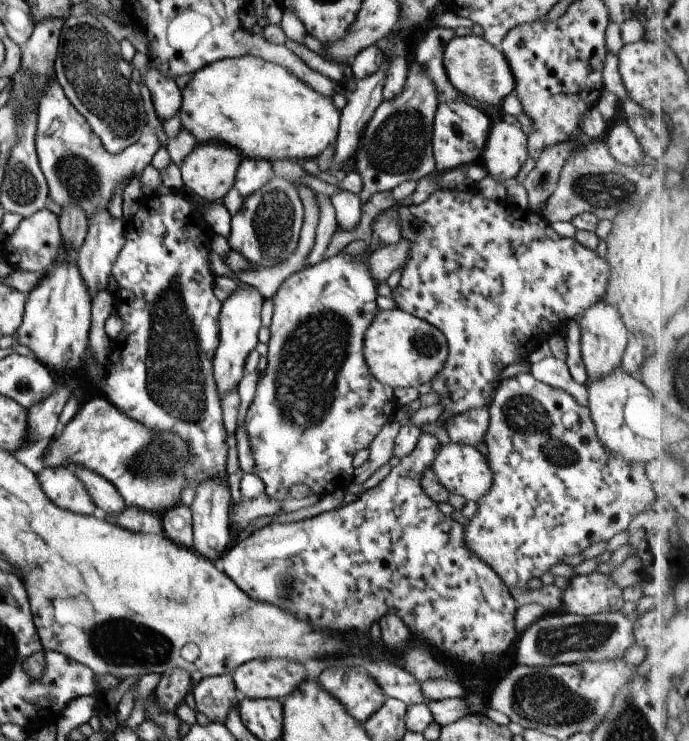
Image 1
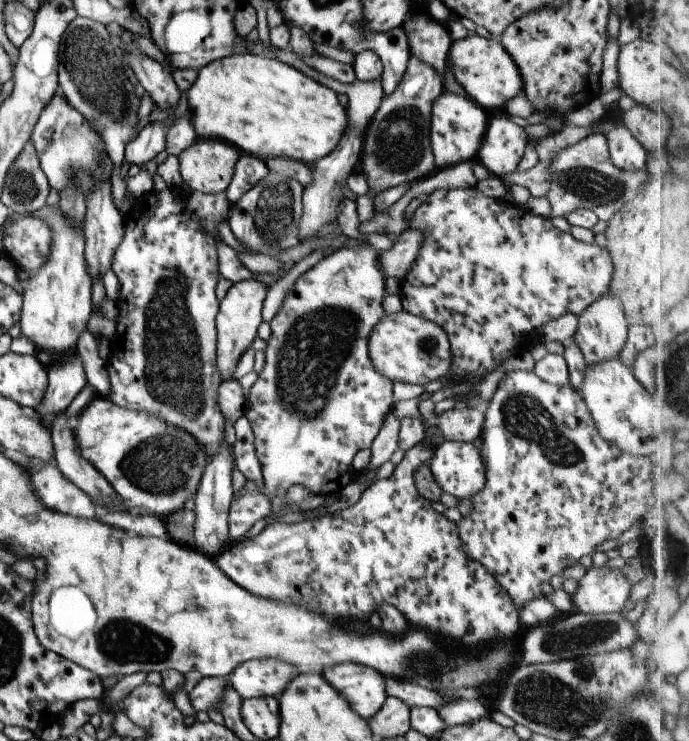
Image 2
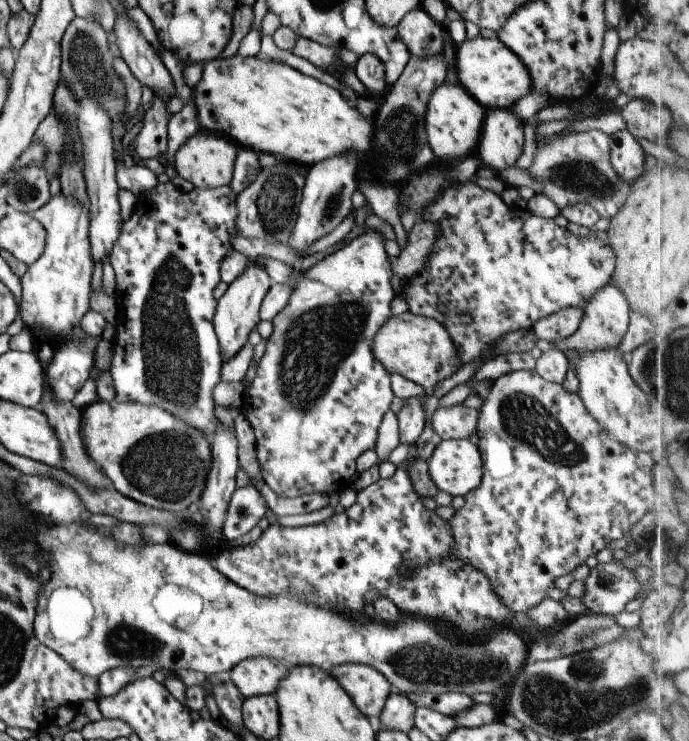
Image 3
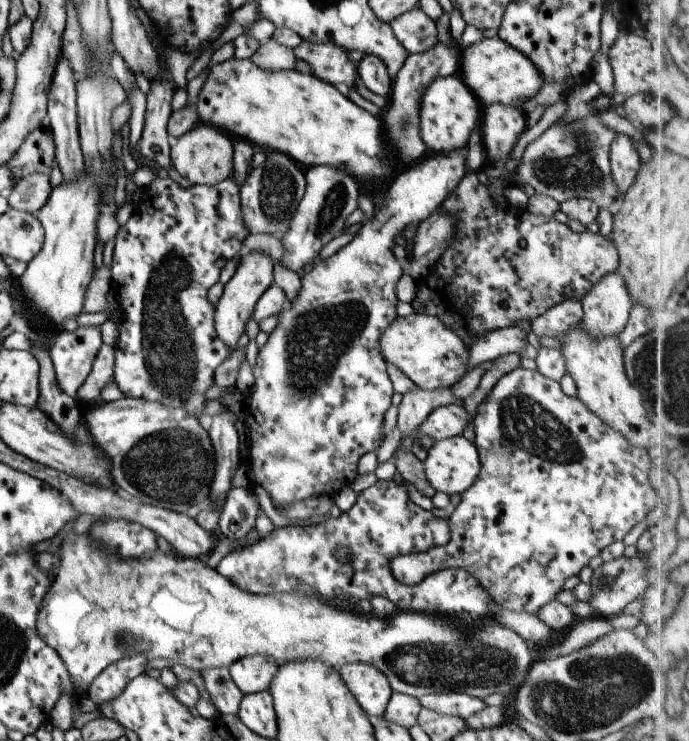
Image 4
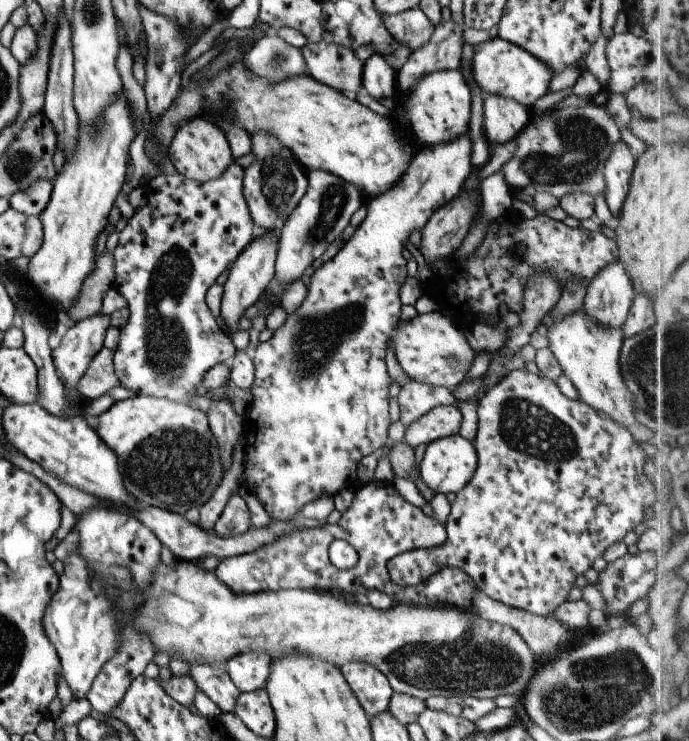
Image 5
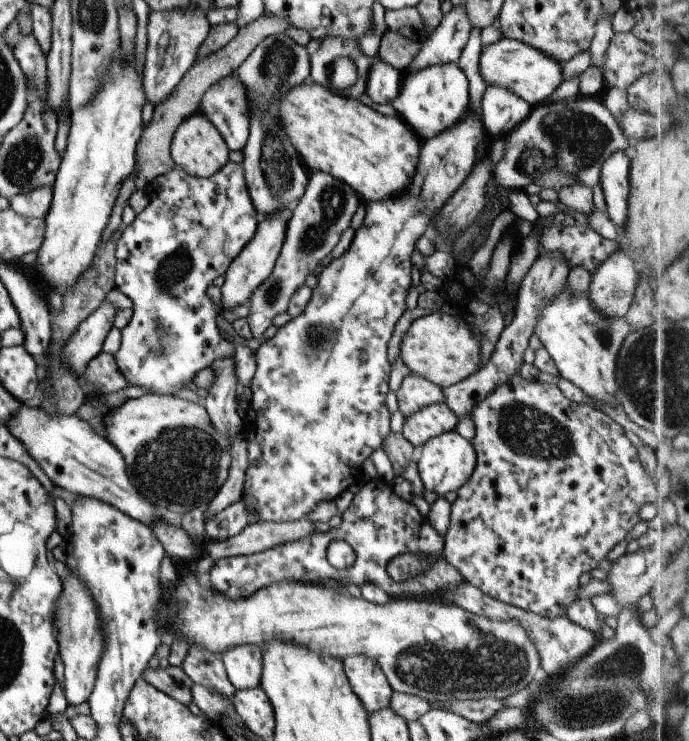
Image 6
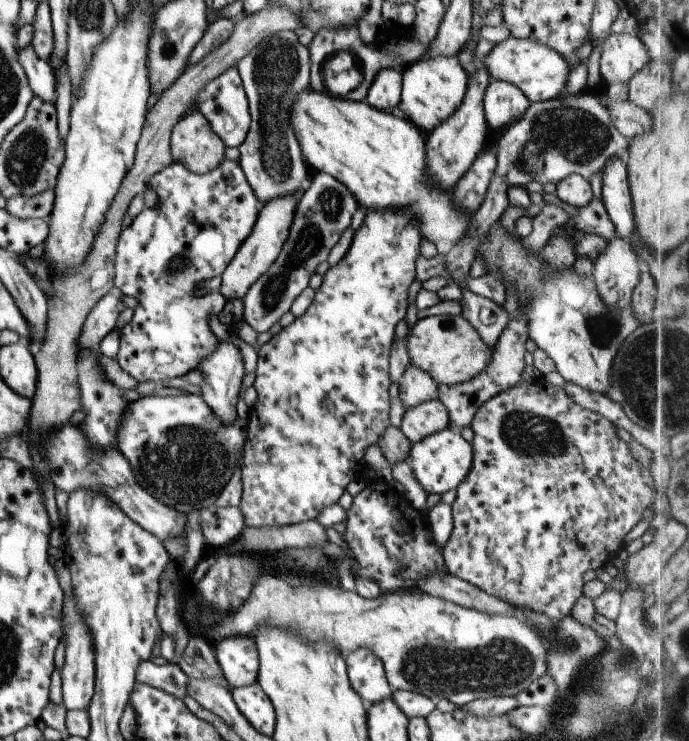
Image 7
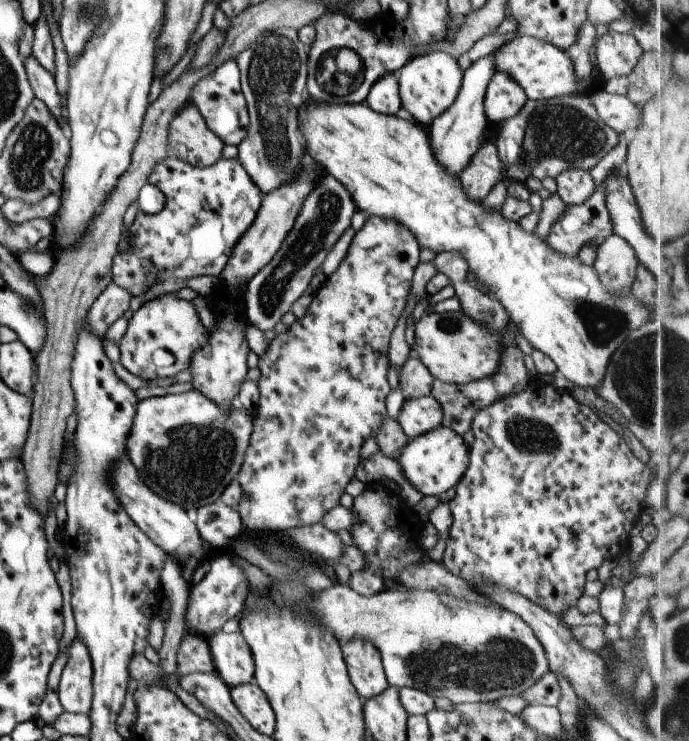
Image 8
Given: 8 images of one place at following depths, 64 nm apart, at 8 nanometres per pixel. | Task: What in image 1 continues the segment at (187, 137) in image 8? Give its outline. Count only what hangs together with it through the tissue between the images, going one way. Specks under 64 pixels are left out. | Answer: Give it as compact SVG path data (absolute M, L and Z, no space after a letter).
M215 142L195 144L193 150L183 158L179 166L182 184L199 198L221 202L224 194L227 194L227 190L233 186L240 160L241 154L233 147Z

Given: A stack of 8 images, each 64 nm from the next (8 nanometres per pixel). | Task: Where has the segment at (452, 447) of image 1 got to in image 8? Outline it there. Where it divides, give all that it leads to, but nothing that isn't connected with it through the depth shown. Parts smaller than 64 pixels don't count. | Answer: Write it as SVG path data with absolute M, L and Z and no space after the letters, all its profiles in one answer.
M437 427L421 436L408 439L395 460L399 463L405 478L415 487L425 498L430 495L438 497L441 492L453 488L462 477L468 465L468 446L463 443L461 435L447 427Z

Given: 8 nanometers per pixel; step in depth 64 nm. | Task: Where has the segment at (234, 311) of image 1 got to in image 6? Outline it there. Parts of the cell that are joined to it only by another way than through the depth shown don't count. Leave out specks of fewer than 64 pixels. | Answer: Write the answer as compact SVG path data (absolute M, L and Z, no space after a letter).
M269 214L258 222L258 228L255 228L253 237L242 251L231 260L231 264L227 266L226 273L223 274L223 285L220 287L220 305L222 310L231 310L237 304L245 304L249 300L249 296L253 294L253 290L271 274L275 260L279 255L283 238L285 238L285 225L287 220L281 220L281 214Z

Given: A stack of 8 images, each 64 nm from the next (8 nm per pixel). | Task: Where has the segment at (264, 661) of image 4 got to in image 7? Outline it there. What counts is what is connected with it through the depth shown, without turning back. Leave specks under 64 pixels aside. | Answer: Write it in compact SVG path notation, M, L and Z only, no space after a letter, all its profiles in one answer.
M245 636L215 640L212 644L221 676L230 689L254 684L257 678L257 652Z

